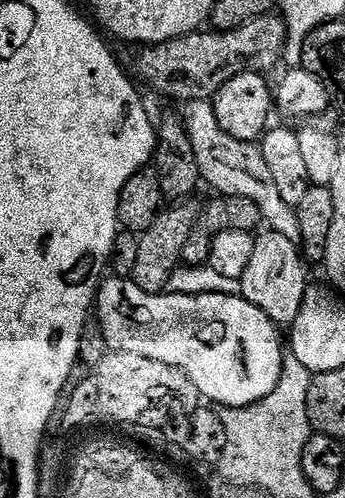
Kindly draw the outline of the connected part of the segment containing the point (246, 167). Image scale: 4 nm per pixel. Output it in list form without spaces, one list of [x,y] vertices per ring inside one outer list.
[[[210,99],[193,100],[182,105],[181,119],[187,125],[187,137],[195,150],[195,165],[204,185],[208,184],[220,196],[240,196],[255,203],[262,216],[262,223],[270,231],[284,235],[285,238],[300,239],[298,214],[296,209],[278,192],[272,165],[267,165],[258,143],[249,140],[238,140],[218,125],[214,106]]]

